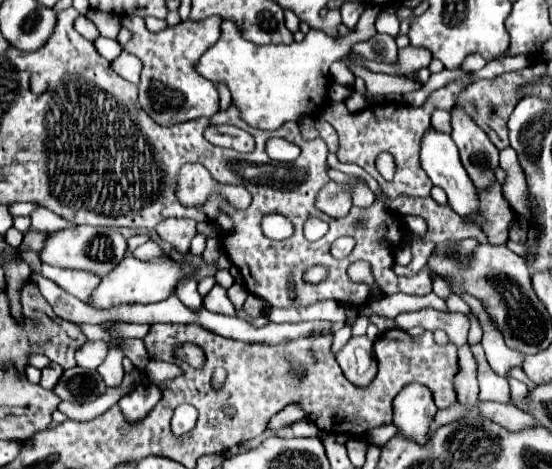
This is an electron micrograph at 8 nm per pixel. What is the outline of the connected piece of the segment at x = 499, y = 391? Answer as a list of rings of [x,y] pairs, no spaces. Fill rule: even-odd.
[[[480,344],[472,346],[472,354],[476,358],[478,364],[478,384],[480,384],[480,400],[494,400],[494,402],[502,402],[502,404],[510,404],[510,388],[508,388],[508,380],[504,376],[498,376],[486,356]]]

